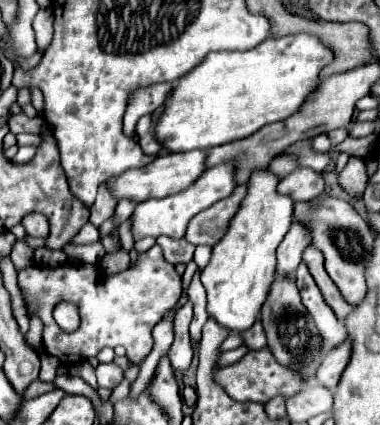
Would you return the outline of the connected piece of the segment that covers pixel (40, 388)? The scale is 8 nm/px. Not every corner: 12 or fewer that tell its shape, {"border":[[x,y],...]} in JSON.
{"border":[[31,382],[23,398],[41,396],[45,392],[55,390],[53,382]]}

